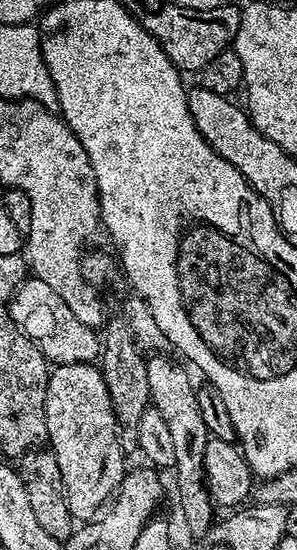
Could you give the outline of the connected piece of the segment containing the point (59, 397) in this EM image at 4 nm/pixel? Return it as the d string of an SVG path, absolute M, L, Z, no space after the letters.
M95 363L57 364L49 371L44 398L44 430L47 447L54 454L62 474L64 497L73 521L91 521L113 499L116 489L124 481L126 471L126 452L120 442L116 415L112 413L110 390L106 390L104 375Z

